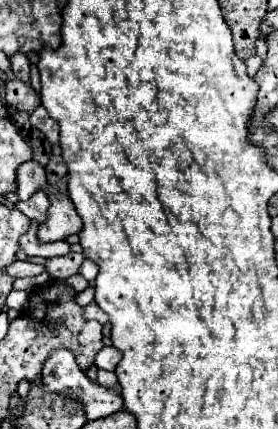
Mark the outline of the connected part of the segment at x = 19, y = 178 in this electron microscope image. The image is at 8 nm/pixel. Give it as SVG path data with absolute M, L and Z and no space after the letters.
M28 160L16 172L16 184L18 184L16 196L20 200L28 200L34 192L38 192L46 186L46 172L36 160Z

